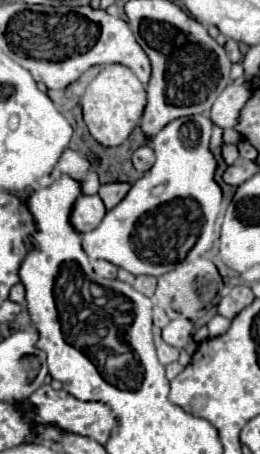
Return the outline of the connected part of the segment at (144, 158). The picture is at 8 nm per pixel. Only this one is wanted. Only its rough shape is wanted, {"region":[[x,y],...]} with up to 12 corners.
{"region":[[148,143],[138,147],[132,163],[138,171],[148,171],[154,151]]}

